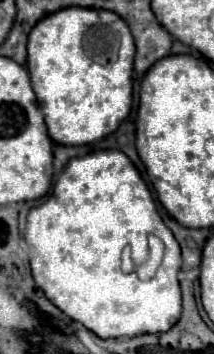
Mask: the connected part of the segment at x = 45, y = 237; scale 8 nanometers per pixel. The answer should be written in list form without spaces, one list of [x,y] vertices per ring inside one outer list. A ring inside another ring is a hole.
[[[95,150],[81,158],[71,158],[47,202],[29,210],[25,240],[29,244],[29,262],[37,286],[61,312],[99,338],[131,338],[149,332],[167,332],[179,320],[181,289],[177,274],[181,270],[181,248],[171,230],[163,224],[145,180],[123,152]],[[133,228],[145,234],[157,234],[165,242],[165,256],[153,280],[141,280],[137,272],[125,274],[121,270],[121,250],[133,244]]]

